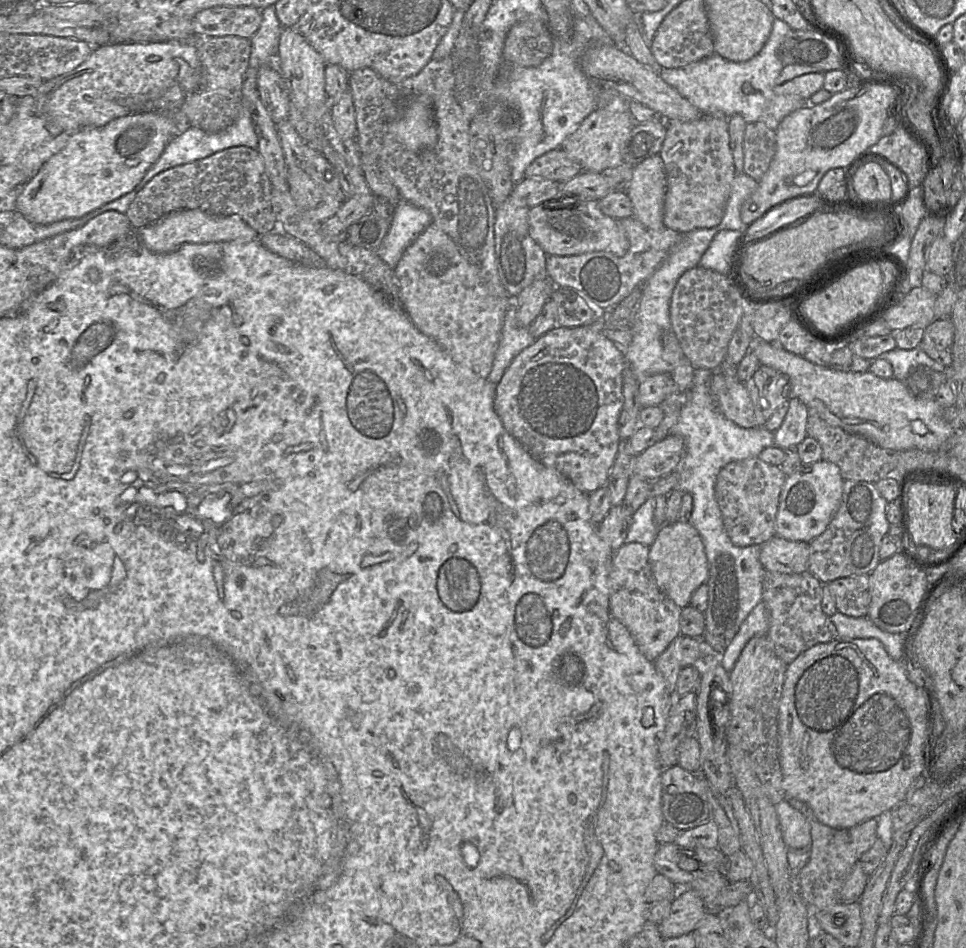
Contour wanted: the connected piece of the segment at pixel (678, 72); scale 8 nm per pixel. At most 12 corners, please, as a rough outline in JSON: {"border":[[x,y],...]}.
{"border":[[775,18],[747,61],[714,52],[658,73],[703,114],[776,131],[810,99],[779,95]]}

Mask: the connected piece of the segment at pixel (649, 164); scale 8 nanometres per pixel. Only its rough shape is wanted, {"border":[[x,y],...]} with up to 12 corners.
{"border":[[660,154],[634,167],[626,192],[635,219],[665,227],[666,172]]}

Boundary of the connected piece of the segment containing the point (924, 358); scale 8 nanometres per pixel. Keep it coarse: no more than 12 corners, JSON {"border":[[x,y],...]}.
{"border":[[894,348],[879,357],[893,367],[893,377],[905,380],[912,367],[935,371],[946,367],[922,348]]}

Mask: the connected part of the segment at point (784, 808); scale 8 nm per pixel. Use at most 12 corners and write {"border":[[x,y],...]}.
{"border":[[786,799],[775,809],[787,848],[809,850],[811,827]]}

